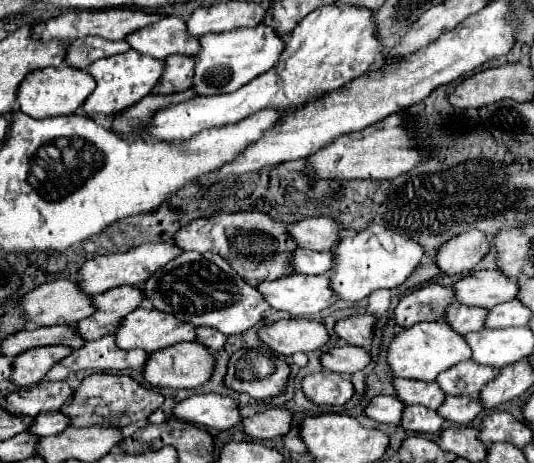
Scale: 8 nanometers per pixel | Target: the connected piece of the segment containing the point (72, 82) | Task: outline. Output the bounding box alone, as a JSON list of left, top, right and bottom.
[17,65,95,119]

